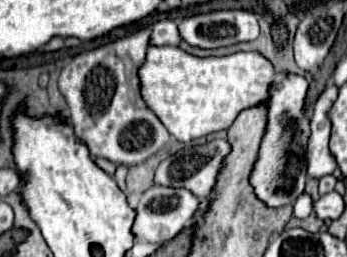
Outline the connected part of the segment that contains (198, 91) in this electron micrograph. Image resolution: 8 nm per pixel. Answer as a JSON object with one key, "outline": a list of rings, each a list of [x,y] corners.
{"outline":[[[148,43],[138,79],[146,107],[178,141],[192,141],[228,129],[238,111],[254,103],[268,103],[268,129],[262,139],[258,167],[254,167],[254,175],[250,177],[254,191],[268,207],[290,205],[304,193],[304,147],[310,135],[308,115],[302,111],[308,91],[308,81],[304,77],[278,73],[260,53],[238,51],[222,57],[196,57],[180,47],[156,47]]]}

